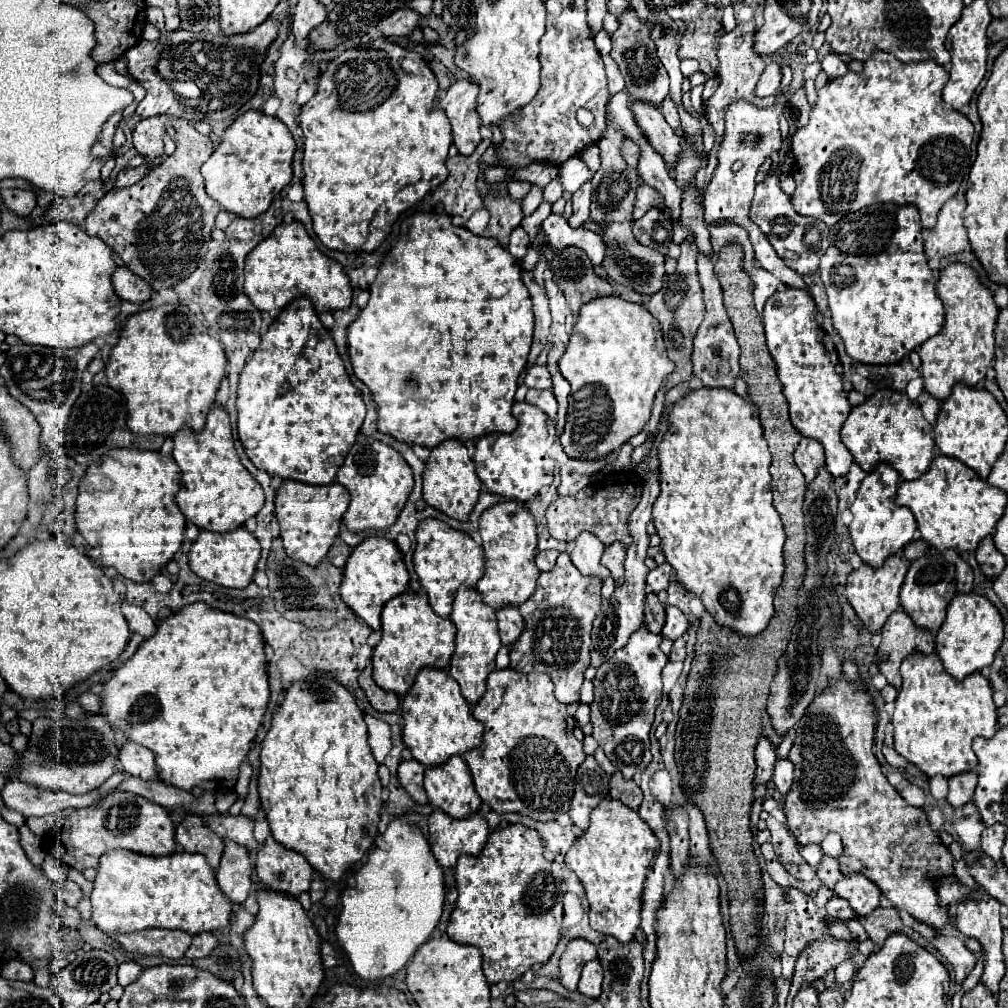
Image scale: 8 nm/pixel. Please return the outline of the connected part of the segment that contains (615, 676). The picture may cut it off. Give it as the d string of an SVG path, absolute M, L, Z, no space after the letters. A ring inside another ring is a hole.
M642 626L630 638L626 648L620 648L606 664L596 670L594 682L594 702L590 704L590 718L594 732L592 736L604 748L608 760L622 772L626 780L642 772L650 760L650 726L654 720L656 706L662 698L662 668L668 662L668 656L660 650L662 636L652 634Z

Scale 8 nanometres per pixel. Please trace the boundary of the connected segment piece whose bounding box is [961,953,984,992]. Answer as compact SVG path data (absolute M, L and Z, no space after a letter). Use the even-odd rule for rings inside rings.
M980 953L979 958L976 961L975 967L972 970L972 972L968 975L968 977L965 979L962 988L964 992L971 990L976 986L980 981L980 976L982 975L982 972L984 970L984 963L983 963L984 955Z

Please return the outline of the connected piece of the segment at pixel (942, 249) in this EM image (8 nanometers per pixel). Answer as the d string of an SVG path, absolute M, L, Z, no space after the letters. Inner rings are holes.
M958 198L948 200L938 212L938 224L930 230L924 252L928 258L946 258L968 250L968 236L962 220L964 202Z

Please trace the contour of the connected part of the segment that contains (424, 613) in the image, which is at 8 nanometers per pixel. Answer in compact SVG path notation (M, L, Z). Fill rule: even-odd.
M404 592L392 598L382 612L382 640L374 648L374 680L386 692L398 696L408 694L418 670L422 668L446 668L454 654L456 628L450 620L440 618L428 604L426 594Z

